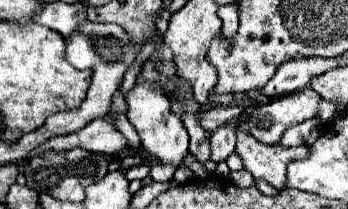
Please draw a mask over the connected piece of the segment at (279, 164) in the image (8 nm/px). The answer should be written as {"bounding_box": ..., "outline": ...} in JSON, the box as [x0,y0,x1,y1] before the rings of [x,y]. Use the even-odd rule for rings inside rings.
{"bounding_box":[235,128,309,190],"outline":[[[237,128],[237,146],[235,152],[241,156],[245,170],[249,170],[255,178],[267,180],[277,190],[285,186],[285,166],[291,160],[301,160],[301,156],[309,154],[307,146],[265,146],[259,144],[251,134],[239,132]]]}

